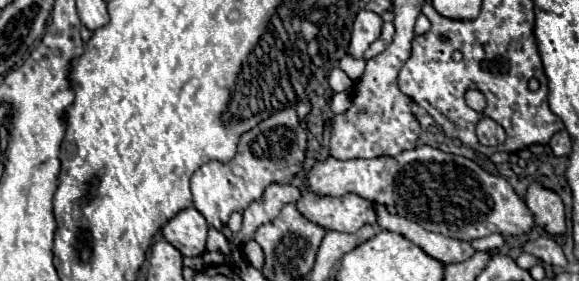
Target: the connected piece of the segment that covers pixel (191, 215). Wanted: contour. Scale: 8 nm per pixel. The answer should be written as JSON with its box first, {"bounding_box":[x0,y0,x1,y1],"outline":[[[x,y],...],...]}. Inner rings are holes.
{"bounding_box":[162,207,208,257],"outline":[[[188,207],[180,211],[176,217],[172,217],[164,225],[162,233],[166,241],[172,243],[186,257],[196,257],[206,251],[208,223],[204,215],[198,213],[194,207]]]}

